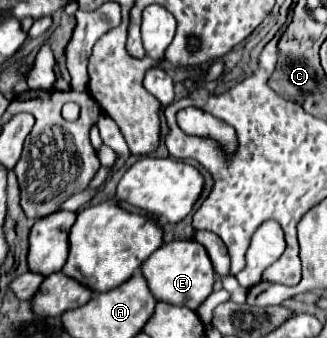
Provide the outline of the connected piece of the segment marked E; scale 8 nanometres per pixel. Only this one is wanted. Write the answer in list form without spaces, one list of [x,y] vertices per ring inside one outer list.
[[[173,240],[169,244],[163,244],[151,258],[147,258],[141,266],[141,274],[149,284],[151,294],[159,302],[167,304],[179,304],[195,310],[213,290],[215,272],[211,266],[211,260],[205,252],[205,248],[193,240]]]

